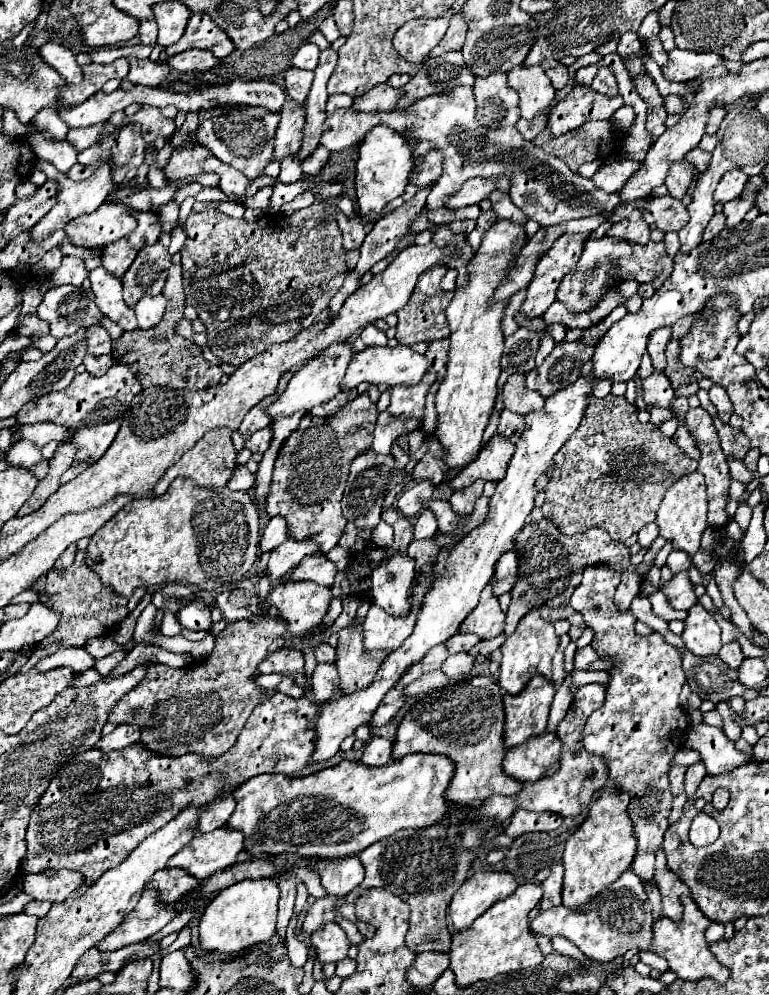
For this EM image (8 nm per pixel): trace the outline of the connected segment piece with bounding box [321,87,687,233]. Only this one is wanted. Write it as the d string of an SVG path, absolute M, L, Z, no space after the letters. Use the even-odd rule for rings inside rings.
M455 87L449 93L419 99L415 103L415 109L411 113L399 113L399 111L353 111L353 109L337 109L335 113L327 115L323 123L323 135L321 145L329 151L343 151L349 147L355 147L357 141L367 133L367 129L385 123L393 127L399 133L411 133L413 137L421 141L431 141L435 147L443 149L443 175L433 183L431 193L427 197L427 209L439 209L445 207L445 203L459 191L459 187L469 177L489 177L489 175L503 175L511 177L511 201L533 221L539 225L559 225L569 219L577 217L589 217L595 213L601 213L603 209L615 209L611 221L619 221L627 217L635 205L641 205L643 211L651 213L653 223L661 231L679 231L683 225L687 225L687 207L667 195L667 197L647 197L633 201L631 205L621 205L619 197L615 193L603 193L593 187L593 181L587 177L581 177L579 173L571 173L563 161L557 157L545 153L541 147L537 147L531 141L525 141L521 133L515 127L503 127L503 129L485 129L476 126L475 121L476 102L473 99L471 87Z

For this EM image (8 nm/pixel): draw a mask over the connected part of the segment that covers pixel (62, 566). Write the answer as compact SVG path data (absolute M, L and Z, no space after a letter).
M71 545L69 549L65 549L65 551L61 553L61 557L55 561L55 567L53 567L53 569L57 569L57 571L65 571L65 569L73 563L75 553L77 553L77 547L75 547L75 545Z

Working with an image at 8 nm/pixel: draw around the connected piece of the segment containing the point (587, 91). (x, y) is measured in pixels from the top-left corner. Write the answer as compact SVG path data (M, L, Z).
M573 85L571 91L551 109L547 129L553 137L577 129L585 121L609 119L623 105L621 97L605 97L587 85Z

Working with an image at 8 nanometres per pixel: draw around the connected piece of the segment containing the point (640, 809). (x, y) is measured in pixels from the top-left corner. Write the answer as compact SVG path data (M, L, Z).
M587 567L583 569L583 581L575 587L571 595L571 605L579 605L579 609L585 617L587 627L595 631L595 637L591 641L591 647L597 651L601 659L611 659L611 669L609 669L609 683L605 683L605 703L591 713L591 717L585 723L583 729L583 745L587 753L599 755L607 761L609 767L609 777L615 783L615 789L625 791L631 795L631 801L627 805L627 815L633 823L633 831L637 835L637 855L633 859L631 871L641 877L641 881L653 883L653 871L655 871L655 853L663 843L663 835L669 827L669 815L671 815L671 787L667 779L667 771L673 765L673 757L679 751L685 731L689 727L689 717L687 711L679 705L679 695L681 687L685 683L685 673L681 669L681 657L677 655L675 647L669 645L659 633L651 633L649 637L641 637L635 633L635 617L631 611L619 611L617 603L613 599L615 589L619 585L621 573L605 567Z

